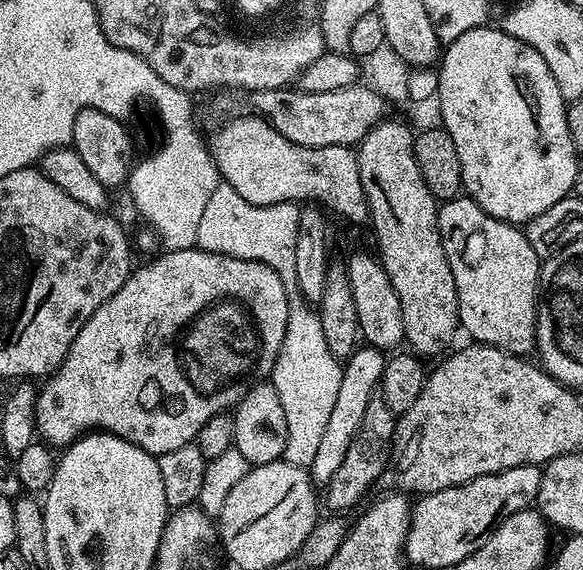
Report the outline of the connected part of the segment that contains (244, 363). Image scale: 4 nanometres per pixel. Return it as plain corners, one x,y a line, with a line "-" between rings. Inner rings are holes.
200,249
187,251
165,251
154,263
132,272
129,280
110,297
103,306
95,309
93,316
86,321
83,329
75,337
69,350
69,356
61,362
61,368
48,376
47,382
40,388
37,397
37,429
40,438
46,444
57,449
64,449
86,433
108,433
118,435
120,439
141,447
149,455
160,456
177,452
181,447
190,446
196,440
203,425
216,415
232,412
254,383
268,380
273,374
273,366
283,345
287,333
289,316
289,298
285,286
279,279
279,273
265,263
255,260
239,260
233,256
217,255

